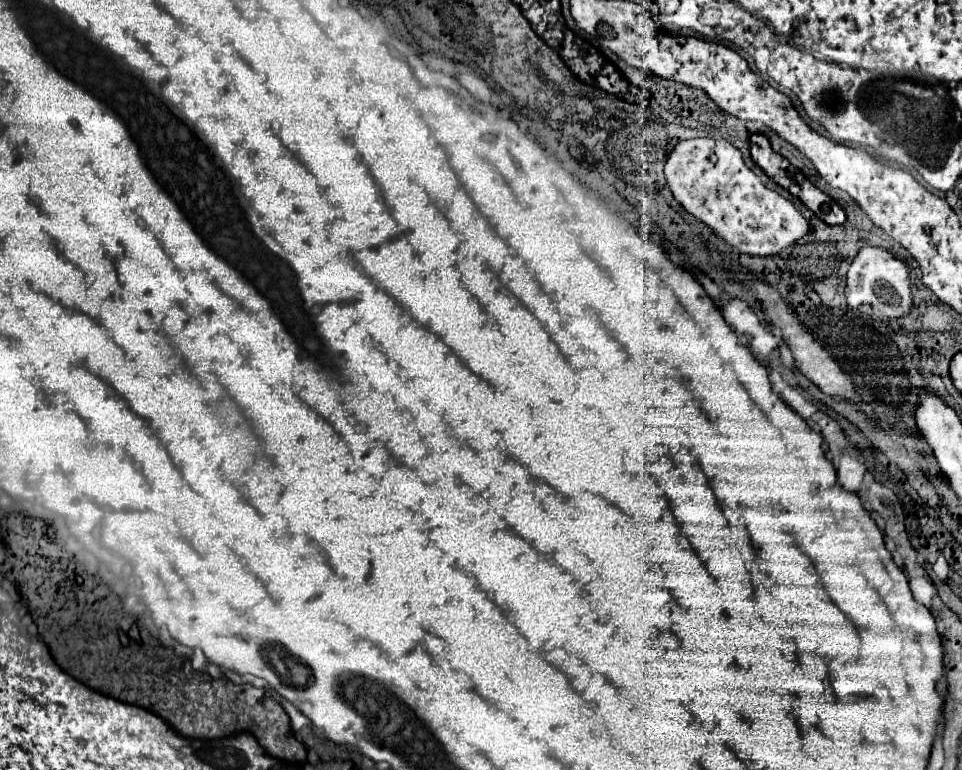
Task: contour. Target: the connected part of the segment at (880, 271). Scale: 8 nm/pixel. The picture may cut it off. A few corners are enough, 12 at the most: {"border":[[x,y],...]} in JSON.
{"border":[[864,246],[848,270],[852,310],[878,320],[912,306],[908,268],[880,246]]}

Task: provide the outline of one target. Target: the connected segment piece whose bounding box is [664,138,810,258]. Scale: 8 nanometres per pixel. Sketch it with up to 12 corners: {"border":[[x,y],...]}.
{"border":[[726,140],[678,142],[668,188],[742,254],[810,230]]}

